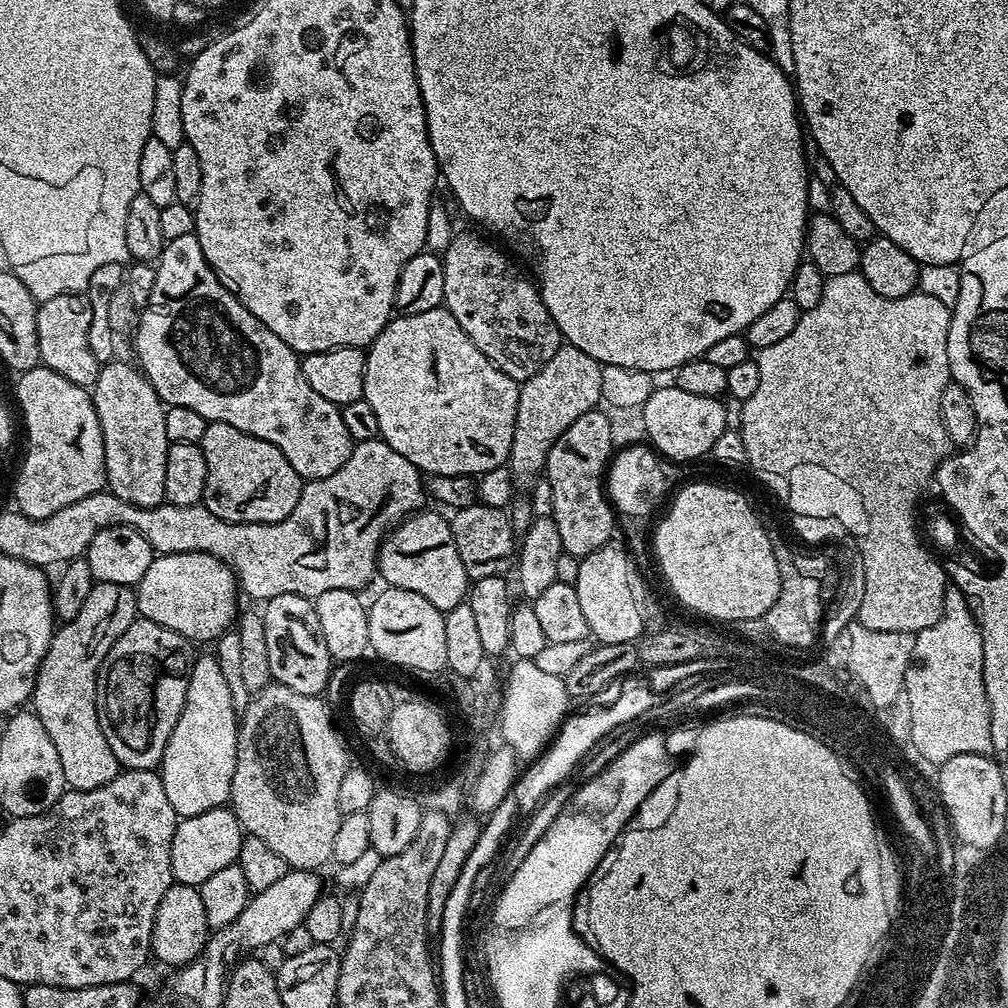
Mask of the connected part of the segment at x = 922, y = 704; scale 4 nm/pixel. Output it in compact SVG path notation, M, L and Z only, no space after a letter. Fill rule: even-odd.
M949 583L944 592L942 618L934 626L915 633L914 654L906 670L907 693L912 696L912 720L916 720L916 738L940 734L940 758L949 760L958 754L987 756L992 752L990 706L984 685L982 634L974 608L960 585Z

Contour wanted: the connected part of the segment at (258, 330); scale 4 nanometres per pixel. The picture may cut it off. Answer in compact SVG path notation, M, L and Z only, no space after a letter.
M186 234L183 238L167 241L159 261L155 265L155 270L154 288L150 293L148 304L139 313L139 324L135 328L134 339L136 338L137 358L135 357L135 359L138 361L138 367L150 382L150 386L154 386L158 398L164 401L165 405L186 406L186 410L195 410L198 414L202 414L202 418L206 418L211 423L229 424L234 426L234 430L242 430L254 438L262 438L266 442L278 446L278 450L282 450L282 454L286 454L286 462L290 462L290 466L294 466L294 470L305 481L326 478L330 474L334 474L334 470L338 470L338 466L342 466L342 462L346 462L346 458L350 458L354 447L354 441L347 433L341 409L334 402L326 402L326 398L322 398L322 394L317 394L311 388L310 382L306 382L300 369L302 360L298 353L290 346L286 346L286 342L282 342L282 338L278 338L278 334L274 334L274 330L270 330L265 324L258 322L258 318L254 318L254 314L250 314L250 310L246 310L244 303L230 291L227 284L216 277L216 271L208 265L202 254L202 246L198 242L198 238L194 234Z

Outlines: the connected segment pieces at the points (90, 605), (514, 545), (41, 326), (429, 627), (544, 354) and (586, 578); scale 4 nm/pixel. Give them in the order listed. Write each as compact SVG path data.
M114 582L96 584L86 598L78 618L63 621L53 631L52 641L36 672L36 681L30 697L31 711L46 726L54 750L58 750L58 762L62 762L62 774L69 789L81 792L106 786L114 779L122 766L102 734L96 709L96 679L100 673L110 646L126 634L126 630L138 619L136 588L118 586Z
M479 502L455 509L451 513L454 545L458 548L458 557L465 566L469 581L482 578L494 578L511 573L518 555L518 534L512 528L507 511Z
M79 292L58 294L58 298L39 301L36 309L40 364L86 389L91 389L102 367L90 350L91 317L88 297Z
M385 587L368 609L368 643L388 664L413 668L416 672L443 673L446 662L446 622L444 613L421 594L411 590Z
M472 232L453 235L442 259L446 274L443 307L458 318L458 326L466 330L470 342L474 342L474 346L478 346L478 350L482 350L482 354L502 370L502 374L514 381L523 382L541 371L543 364L559 350L562 337L554 318L550 318L550 310L546 310L546 302L542 302L539 287L531 279L528 281L490 241Z
M620 538L607 540L594 554L582 557L578 566L576 593L578 603L586 617L589 633L602 644L630 644L644 635L641 616L638 615L629 592L626 568L630 565L630 553Z

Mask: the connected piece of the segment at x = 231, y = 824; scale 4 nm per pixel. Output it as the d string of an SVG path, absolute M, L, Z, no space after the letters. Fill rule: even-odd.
M231 807L211 808L202 814L183 817L176 825L170 846L173 881L178 884L195 884L197 886L206 882L206 878L210 878L218 870L239 861L240 847L244 838L245 833Z

